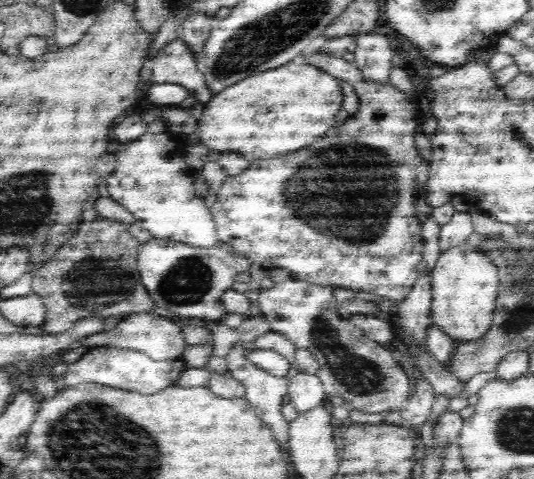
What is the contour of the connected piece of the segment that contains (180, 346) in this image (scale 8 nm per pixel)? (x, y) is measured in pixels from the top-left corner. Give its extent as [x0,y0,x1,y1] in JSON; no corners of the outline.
[87,311,189,362]

